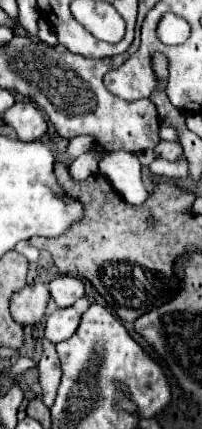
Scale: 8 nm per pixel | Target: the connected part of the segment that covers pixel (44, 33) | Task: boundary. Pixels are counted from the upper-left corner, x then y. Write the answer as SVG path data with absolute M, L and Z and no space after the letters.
M43 17L37 21L37 27L39 27L39 31L37 31L37 39L39 41L43 41L43 43L47 43L47 45L51 45L51 47L55 47L59 41L57 41L57 35L55 35L55 29L49 25L49 21L43 21Z

